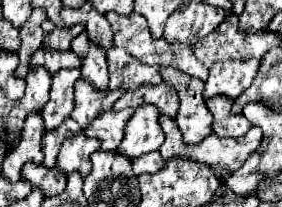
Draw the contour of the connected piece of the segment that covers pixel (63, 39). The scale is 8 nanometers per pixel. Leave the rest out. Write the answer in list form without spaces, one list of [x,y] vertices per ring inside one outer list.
[[[45,20],[43,22],[43,32],[45,32],[45,40],[43,40],[43,48],[49,48],[49,50],[69,50],[69,44],[71,40],[83,32],[83,26],[77,24],[73,28],[57,28],[53,22]]]

